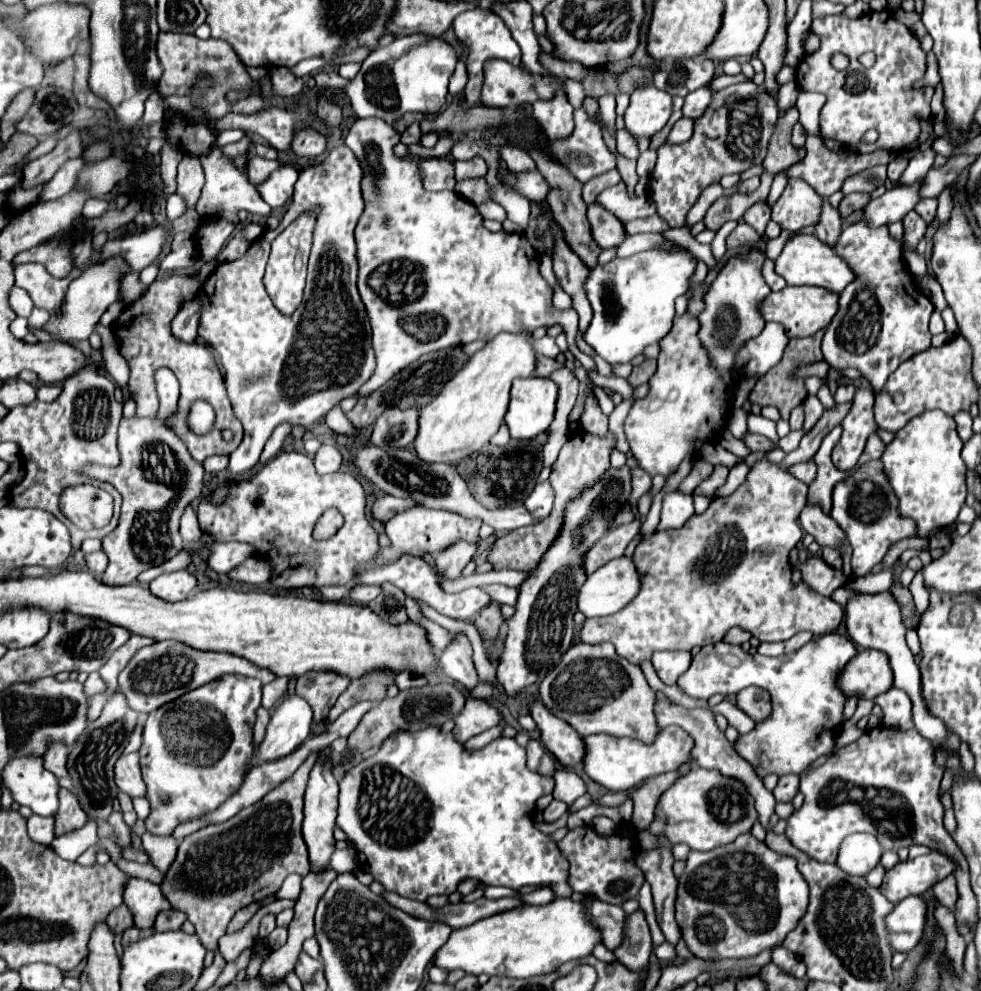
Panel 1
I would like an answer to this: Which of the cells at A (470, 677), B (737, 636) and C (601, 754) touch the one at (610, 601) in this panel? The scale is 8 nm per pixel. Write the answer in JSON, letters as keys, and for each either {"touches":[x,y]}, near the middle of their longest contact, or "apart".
{"A":"apart","B":"apart","C":"apart"}

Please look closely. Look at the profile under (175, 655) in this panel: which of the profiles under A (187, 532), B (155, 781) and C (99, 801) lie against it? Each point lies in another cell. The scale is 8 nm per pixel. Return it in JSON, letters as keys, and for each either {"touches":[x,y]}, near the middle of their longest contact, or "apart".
{"A":"apart","B":{"touches":[203,685]},"C":{"touches":[128,703]}}

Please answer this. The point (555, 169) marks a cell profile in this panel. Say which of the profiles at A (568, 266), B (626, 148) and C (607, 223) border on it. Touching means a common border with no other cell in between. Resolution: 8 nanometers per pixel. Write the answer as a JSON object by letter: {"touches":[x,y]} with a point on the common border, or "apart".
{"A":{"touches":[569,246]},"B":"apart","C":{"touches":[590,229]}}

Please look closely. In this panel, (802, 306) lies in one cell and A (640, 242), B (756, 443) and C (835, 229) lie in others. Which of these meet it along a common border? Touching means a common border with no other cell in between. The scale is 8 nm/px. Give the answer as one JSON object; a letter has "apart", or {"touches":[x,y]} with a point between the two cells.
{"A":"apart","B":"apart","C":"apart"}

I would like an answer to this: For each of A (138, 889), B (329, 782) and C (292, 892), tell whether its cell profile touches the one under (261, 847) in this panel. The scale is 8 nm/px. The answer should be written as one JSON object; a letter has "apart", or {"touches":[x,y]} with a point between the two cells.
{"A":{"touches":[164,897]},"B":{"touches":[302,817]},"C":{"touches":[285,878]}}

